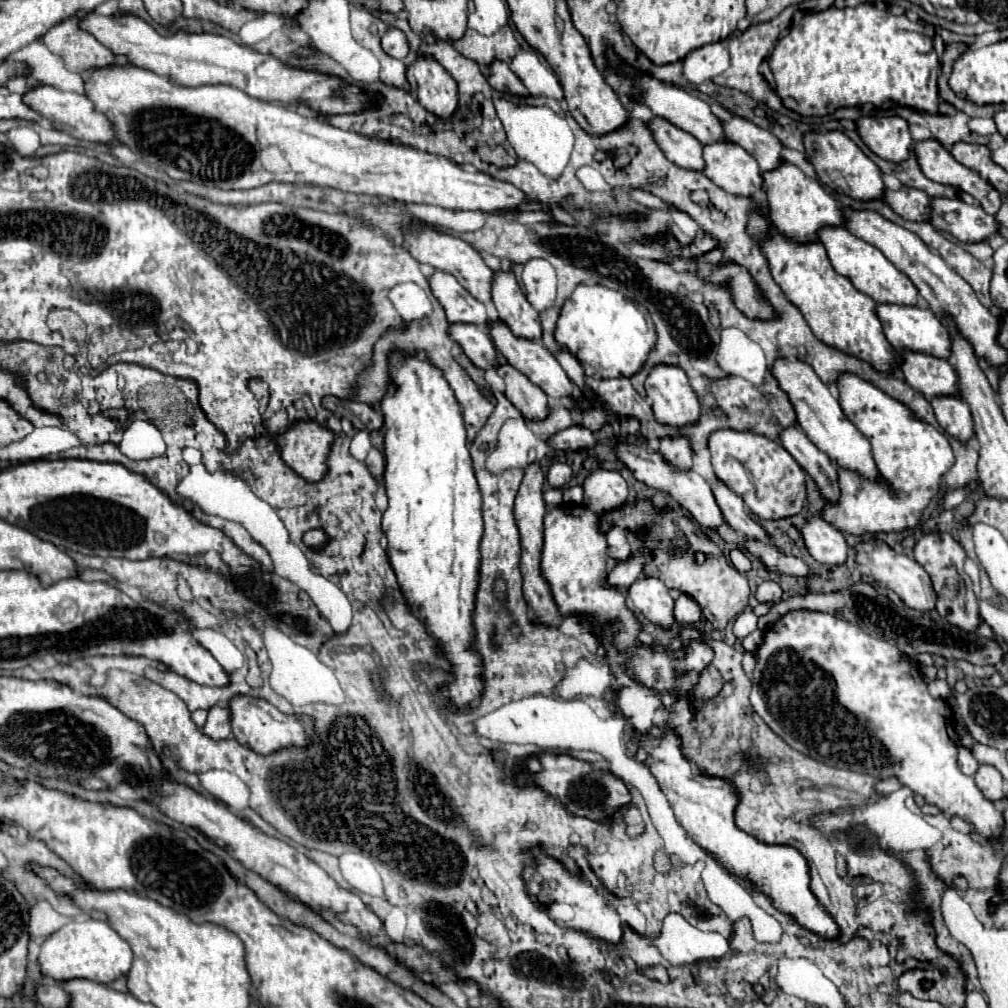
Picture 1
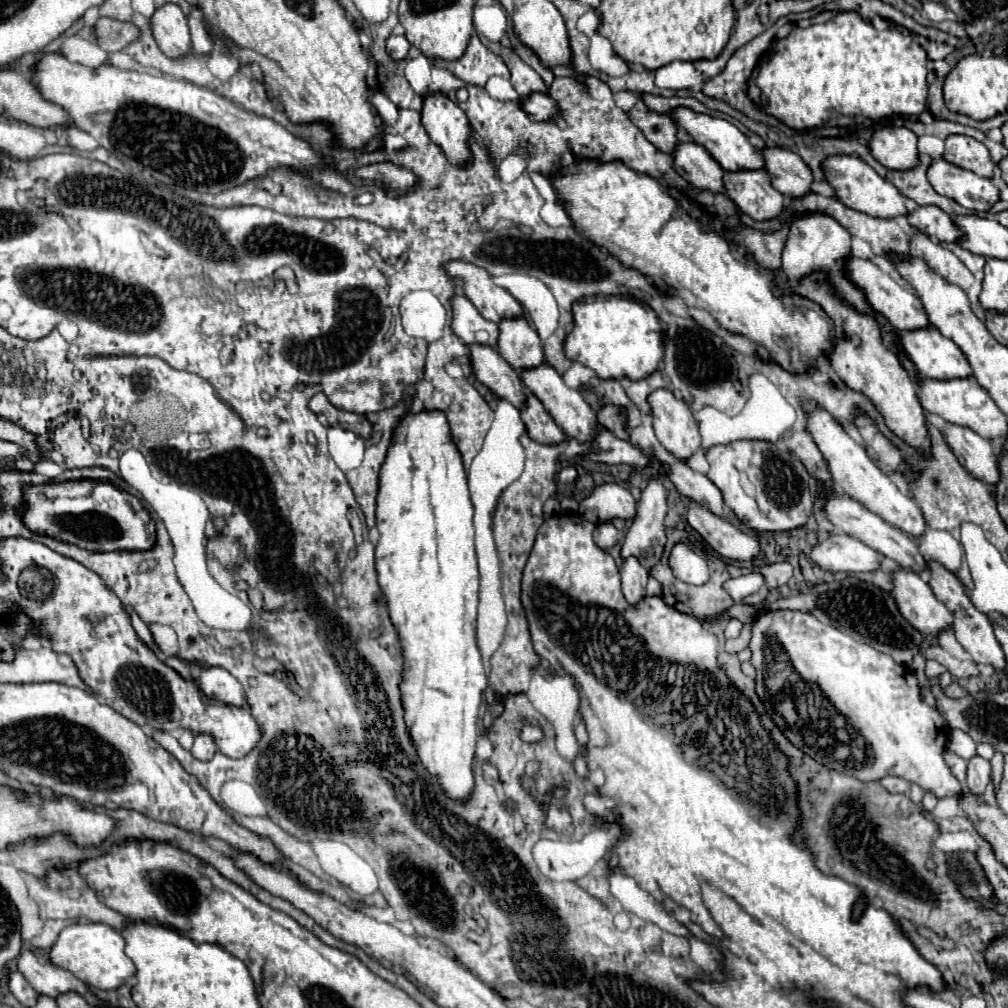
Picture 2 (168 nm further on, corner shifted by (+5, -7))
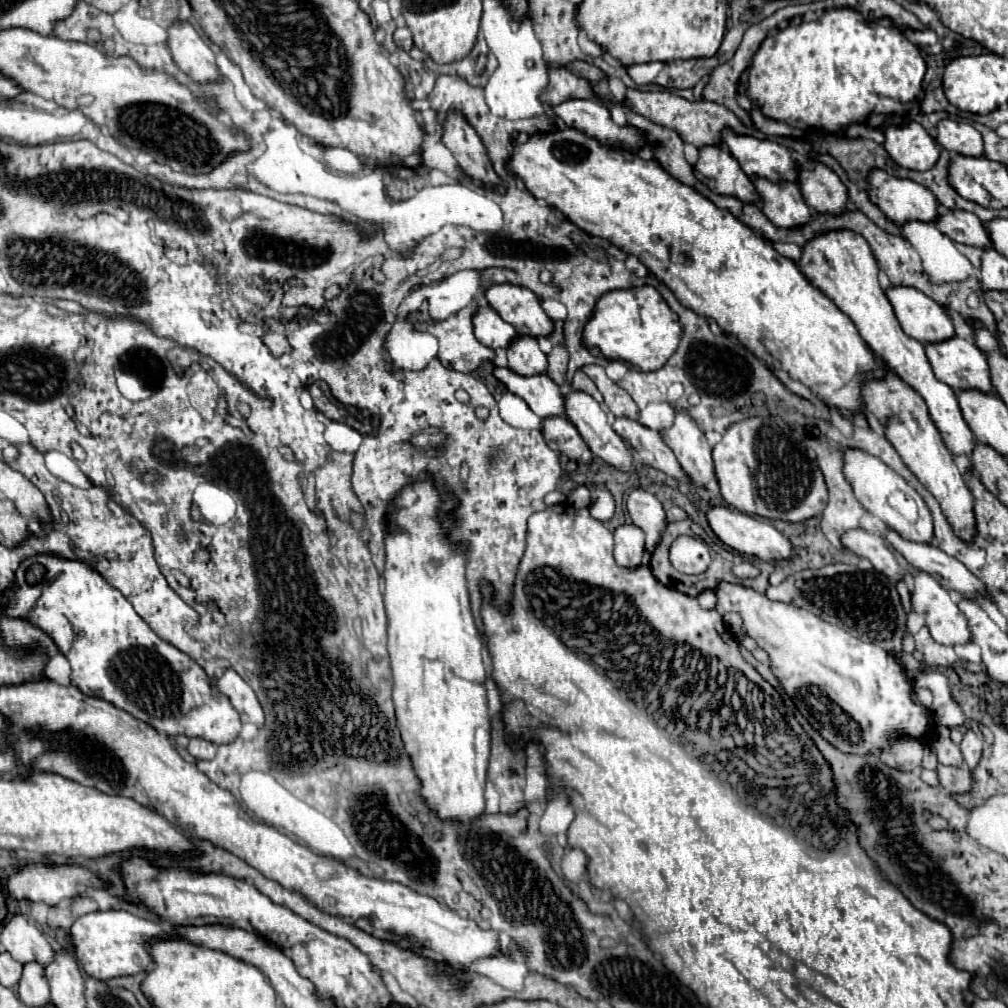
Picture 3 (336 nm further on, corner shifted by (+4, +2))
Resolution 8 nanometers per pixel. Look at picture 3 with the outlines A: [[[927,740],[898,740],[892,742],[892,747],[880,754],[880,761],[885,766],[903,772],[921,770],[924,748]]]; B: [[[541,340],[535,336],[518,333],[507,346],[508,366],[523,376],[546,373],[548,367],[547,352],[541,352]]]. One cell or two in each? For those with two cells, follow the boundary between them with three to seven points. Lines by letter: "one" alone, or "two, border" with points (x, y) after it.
A: one
B: one

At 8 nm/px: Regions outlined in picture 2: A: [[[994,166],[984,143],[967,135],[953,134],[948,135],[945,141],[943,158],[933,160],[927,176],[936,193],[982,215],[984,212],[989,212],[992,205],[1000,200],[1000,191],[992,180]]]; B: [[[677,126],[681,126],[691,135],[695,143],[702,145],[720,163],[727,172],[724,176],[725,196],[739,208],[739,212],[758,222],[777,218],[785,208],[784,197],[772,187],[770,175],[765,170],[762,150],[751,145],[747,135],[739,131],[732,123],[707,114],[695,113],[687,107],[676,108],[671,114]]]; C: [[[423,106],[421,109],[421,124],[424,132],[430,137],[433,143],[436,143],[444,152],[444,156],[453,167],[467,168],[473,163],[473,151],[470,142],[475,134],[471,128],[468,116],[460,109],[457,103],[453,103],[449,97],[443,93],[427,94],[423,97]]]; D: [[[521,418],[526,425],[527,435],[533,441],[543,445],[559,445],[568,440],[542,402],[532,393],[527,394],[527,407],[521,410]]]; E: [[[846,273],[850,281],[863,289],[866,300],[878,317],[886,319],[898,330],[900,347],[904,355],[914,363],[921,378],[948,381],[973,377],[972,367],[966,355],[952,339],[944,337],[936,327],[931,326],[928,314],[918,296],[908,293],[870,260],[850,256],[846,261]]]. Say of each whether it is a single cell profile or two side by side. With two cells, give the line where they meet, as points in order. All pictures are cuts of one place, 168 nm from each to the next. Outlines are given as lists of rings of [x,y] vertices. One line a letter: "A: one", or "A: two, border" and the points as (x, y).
A: two, border (943, 159), (967, 168), (981, 176), (991, 178)
B: two, border (764, 169), (745, 170), (727, 172)
C: one
D: one
E: two, border (930, 326), (914, 329), (899, 332)

